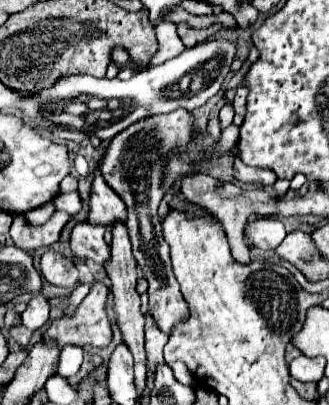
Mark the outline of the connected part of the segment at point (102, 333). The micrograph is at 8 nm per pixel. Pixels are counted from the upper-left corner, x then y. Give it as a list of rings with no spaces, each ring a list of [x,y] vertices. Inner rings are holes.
[[[95,282],[85,300],[77,306],[75,314],[69,318],[57,318],[51,322],[49,330],[43,334],[45,340],[57,340],[59,348],[63,344],[75,346],[99,346],[105,348],[111,342],[111,324],[105,314],[105,302],[109,288],[103,282]]]

